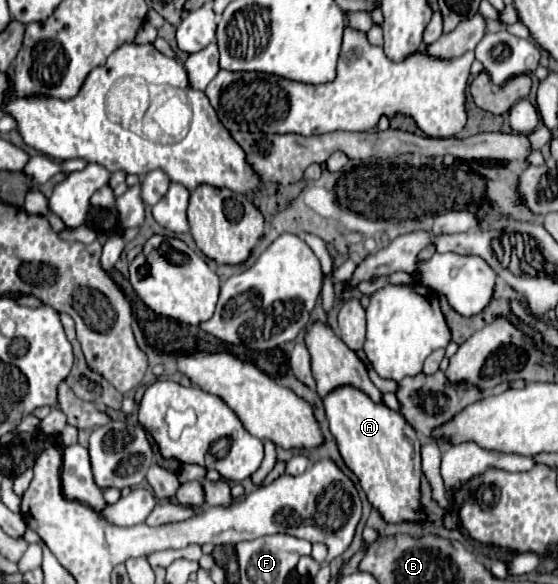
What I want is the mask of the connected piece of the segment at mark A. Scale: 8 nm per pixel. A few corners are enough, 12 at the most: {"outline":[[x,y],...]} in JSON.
{"outline":[[356,386],[322,402],[386,522],[420,514],[420,440]]}

